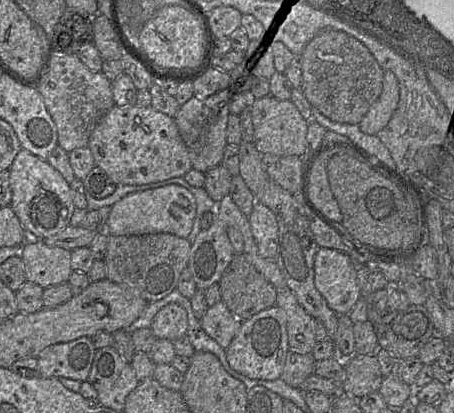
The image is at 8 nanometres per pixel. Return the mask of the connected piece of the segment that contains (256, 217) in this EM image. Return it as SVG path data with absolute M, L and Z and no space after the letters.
M256 201L248 219L260 255L267 260L276 262L278 223L274 213L261 202Z

